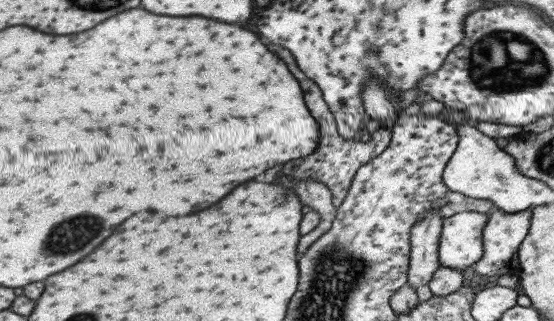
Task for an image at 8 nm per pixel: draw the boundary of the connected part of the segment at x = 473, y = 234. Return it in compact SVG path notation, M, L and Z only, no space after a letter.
M469 210L444 217L439 240L439 265L462 272L476 265L484 254L483 228L488 219L488 213Z

